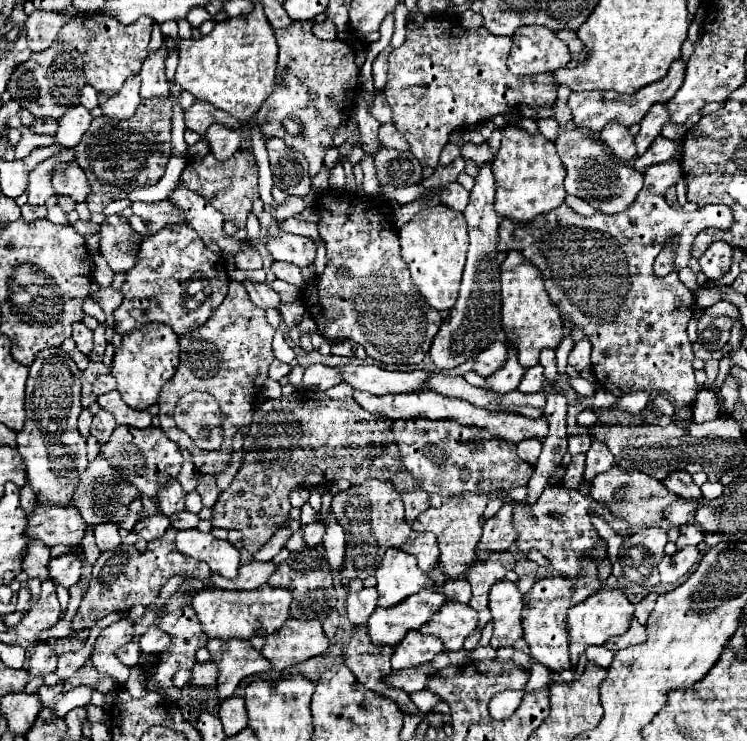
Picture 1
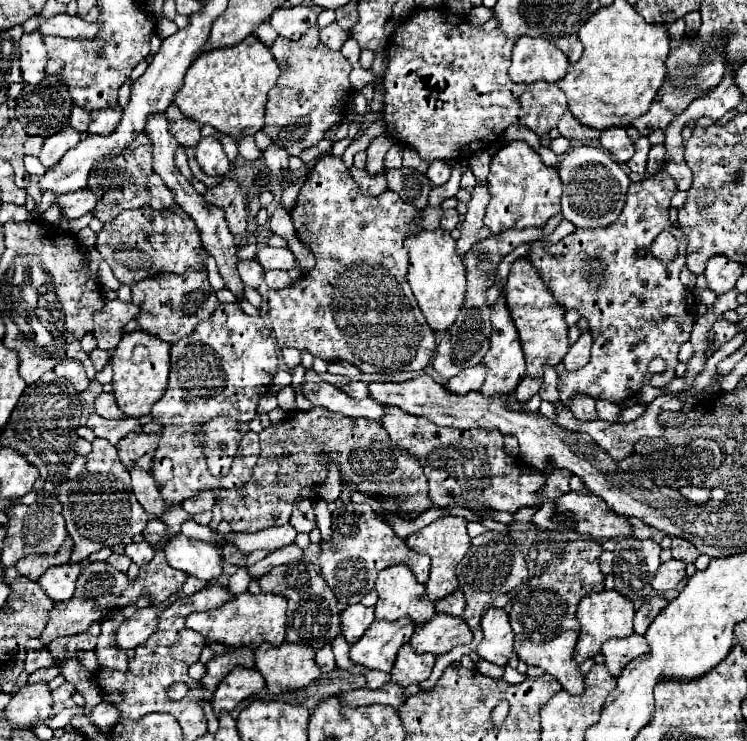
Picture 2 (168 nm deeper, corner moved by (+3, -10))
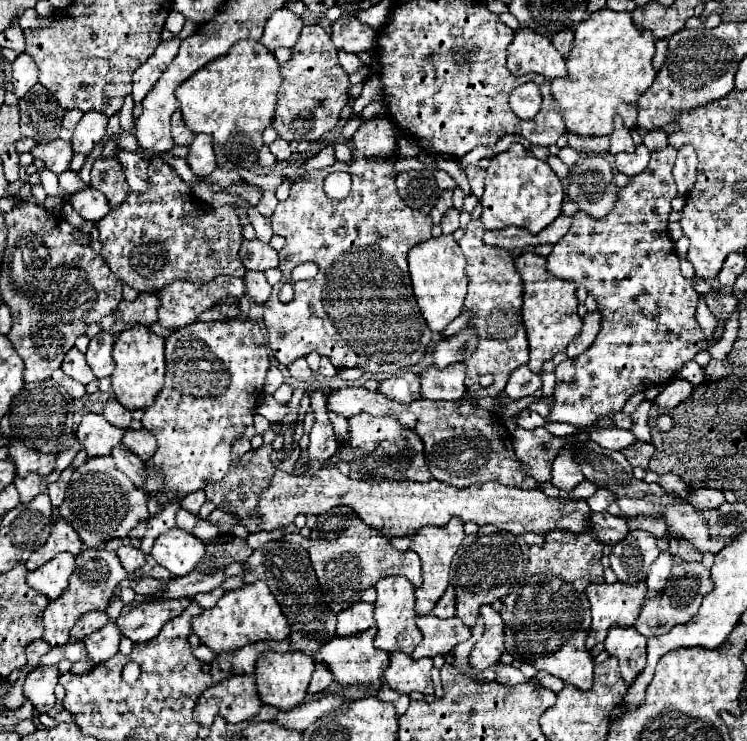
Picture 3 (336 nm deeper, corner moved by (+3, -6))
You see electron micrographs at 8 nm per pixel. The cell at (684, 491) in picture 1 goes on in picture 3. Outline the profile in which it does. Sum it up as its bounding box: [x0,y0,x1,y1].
[687,487,725,509]

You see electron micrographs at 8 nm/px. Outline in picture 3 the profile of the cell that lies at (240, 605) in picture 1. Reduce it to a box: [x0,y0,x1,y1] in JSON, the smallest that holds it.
[191,581,291,655]

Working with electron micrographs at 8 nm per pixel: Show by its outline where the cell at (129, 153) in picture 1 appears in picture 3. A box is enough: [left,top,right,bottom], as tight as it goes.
[91,159,131,209]

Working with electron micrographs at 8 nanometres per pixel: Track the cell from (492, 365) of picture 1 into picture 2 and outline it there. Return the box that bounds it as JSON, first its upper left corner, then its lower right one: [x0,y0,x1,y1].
[445,365,485,395]

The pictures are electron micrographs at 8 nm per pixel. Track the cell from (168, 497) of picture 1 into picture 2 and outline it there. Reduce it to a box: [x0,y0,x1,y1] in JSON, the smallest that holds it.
[129,467,163,517]

